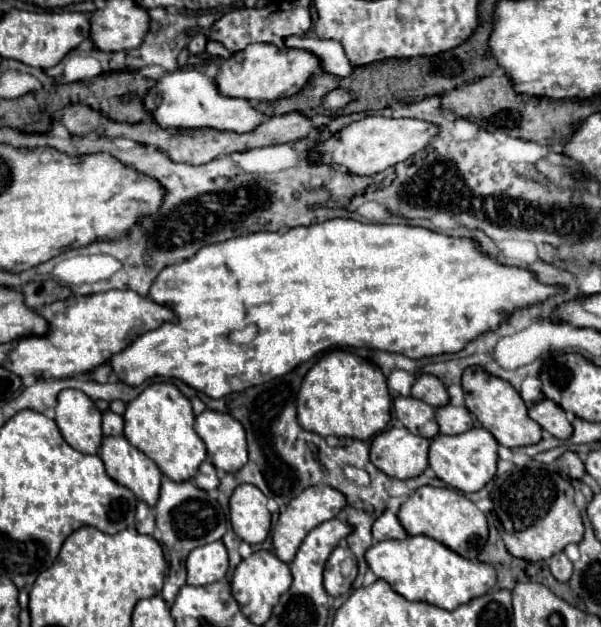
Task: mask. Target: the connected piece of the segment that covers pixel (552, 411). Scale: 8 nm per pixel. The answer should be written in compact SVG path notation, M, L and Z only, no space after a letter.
M542 399L528 409L528 415L548 433L558 439L568 439L572 435L572 425L566 419L566 413L560 405L552 403L550 399Z

